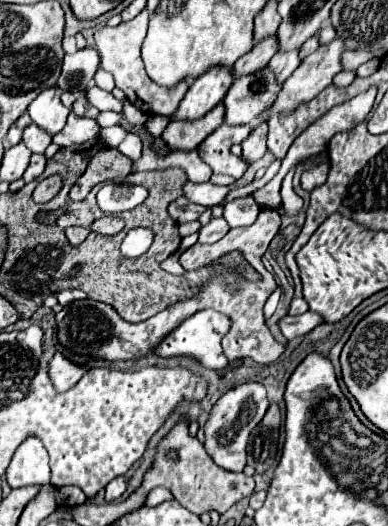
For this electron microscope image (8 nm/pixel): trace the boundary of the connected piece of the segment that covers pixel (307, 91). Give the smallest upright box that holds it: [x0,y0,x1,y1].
[257,36,345,122]

